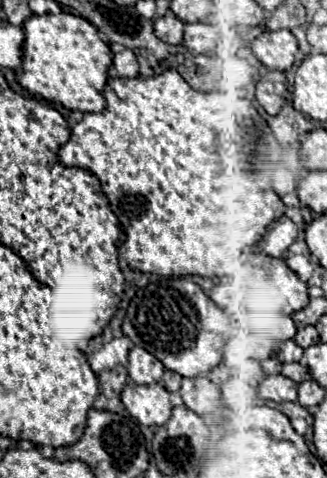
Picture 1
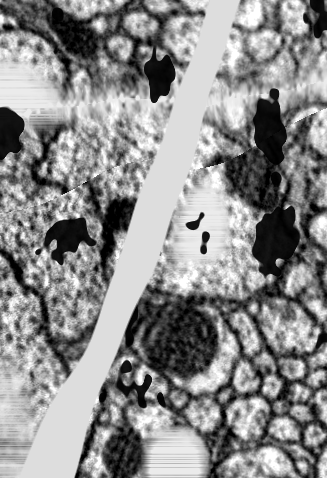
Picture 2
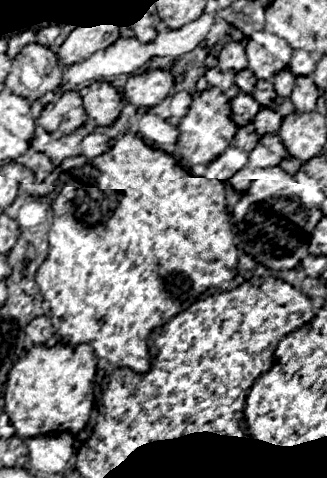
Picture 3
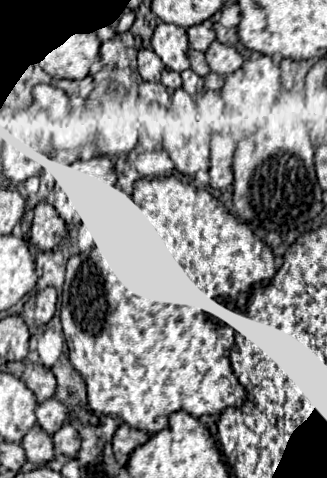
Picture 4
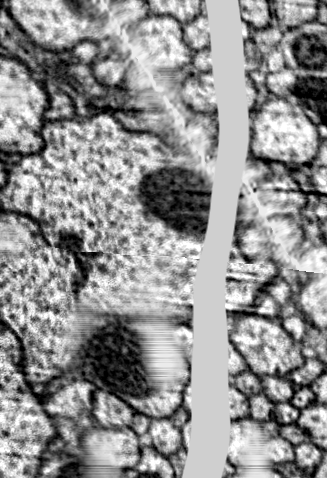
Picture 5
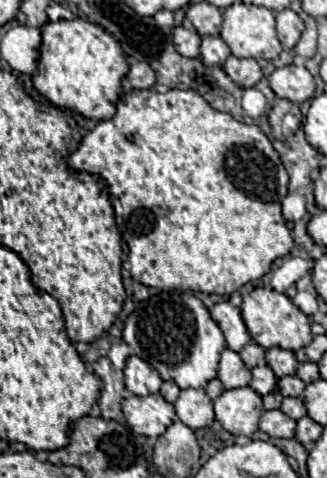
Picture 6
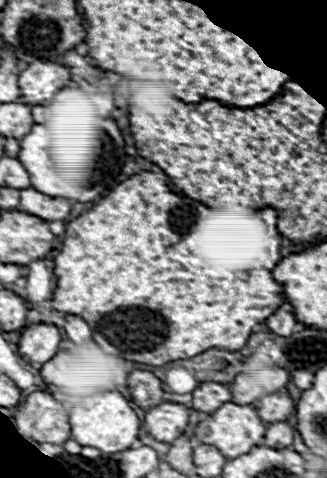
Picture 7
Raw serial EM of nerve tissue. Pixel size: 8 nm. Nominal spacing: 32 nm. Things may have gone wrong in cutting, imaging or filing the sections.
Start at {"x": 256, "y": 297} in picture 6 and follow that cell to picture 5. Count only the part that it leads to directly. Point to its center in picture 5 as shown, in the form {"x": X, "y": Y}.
{"x": 267, "y": 350}

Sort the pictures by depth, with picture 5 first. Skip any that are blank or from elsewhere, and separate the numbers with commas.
5, 4, 1, 2, 7, 3, 6

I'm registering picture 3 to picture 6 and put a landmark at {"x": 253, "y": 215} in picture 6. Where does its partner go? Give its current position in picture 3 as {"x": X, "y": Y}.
{"x": 112, "y": 179}

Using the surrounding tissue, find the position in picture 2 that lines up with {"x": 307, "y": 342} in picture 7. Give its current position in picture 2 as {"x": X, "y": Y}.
{"x": 76, "y": 49}

